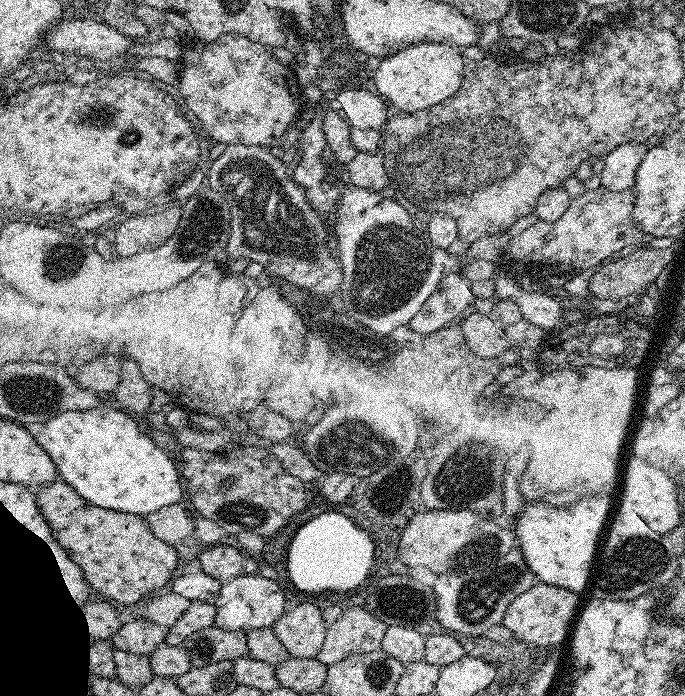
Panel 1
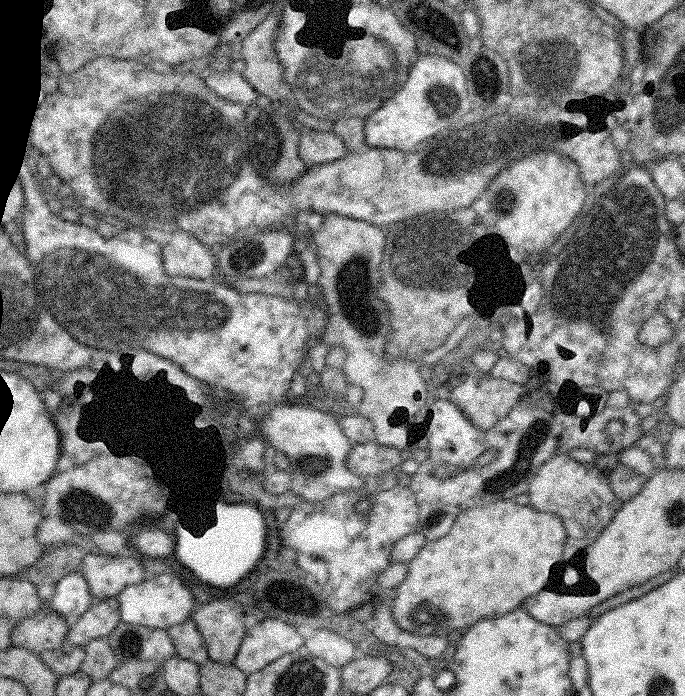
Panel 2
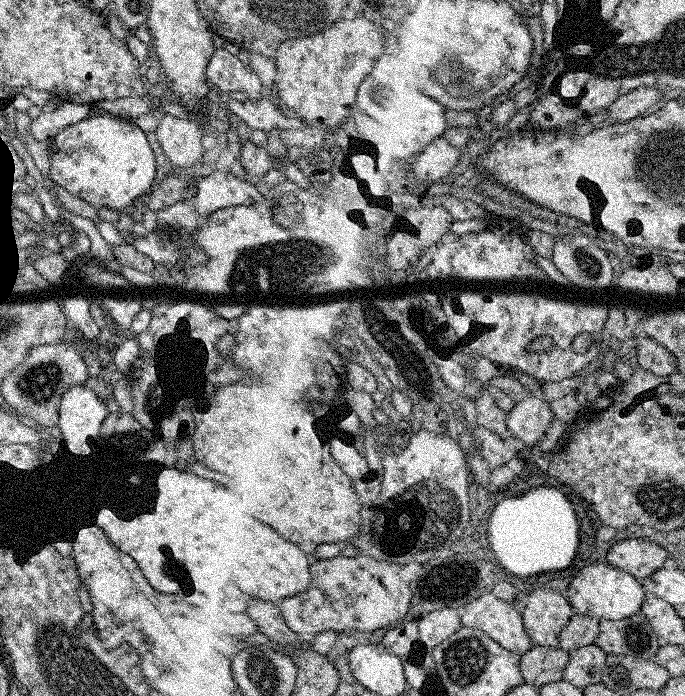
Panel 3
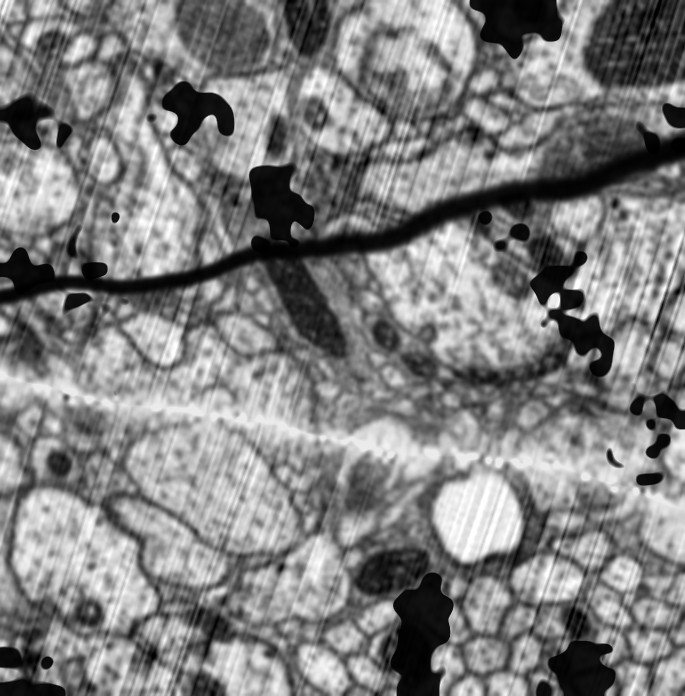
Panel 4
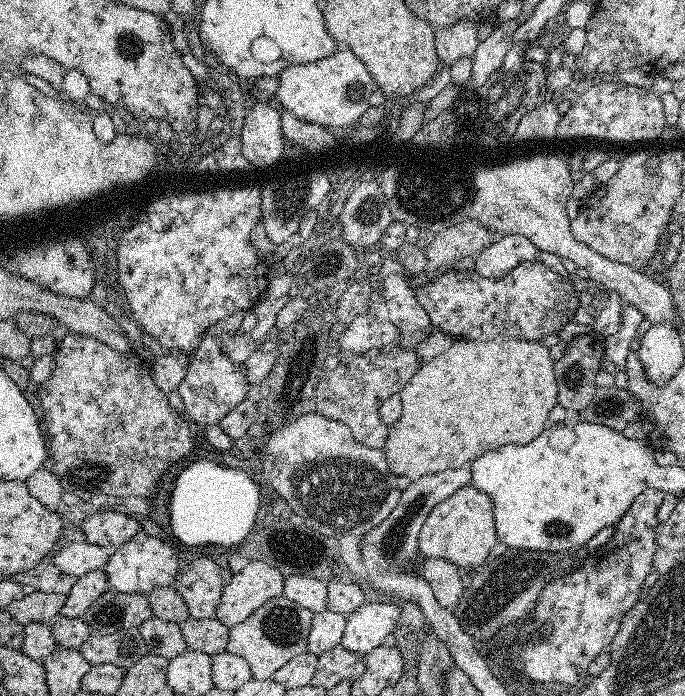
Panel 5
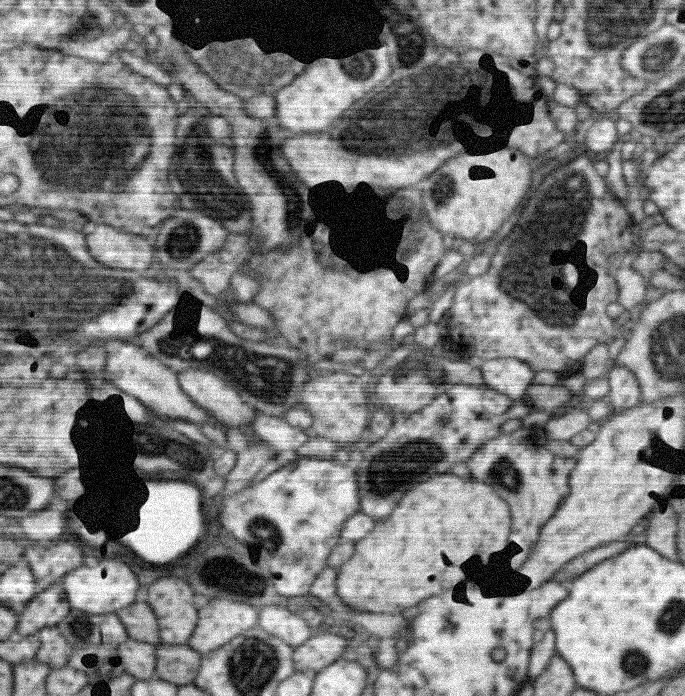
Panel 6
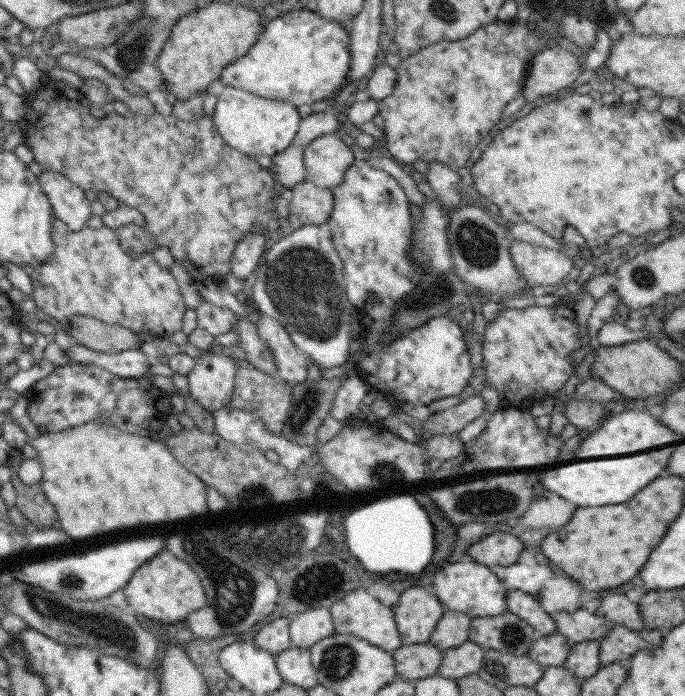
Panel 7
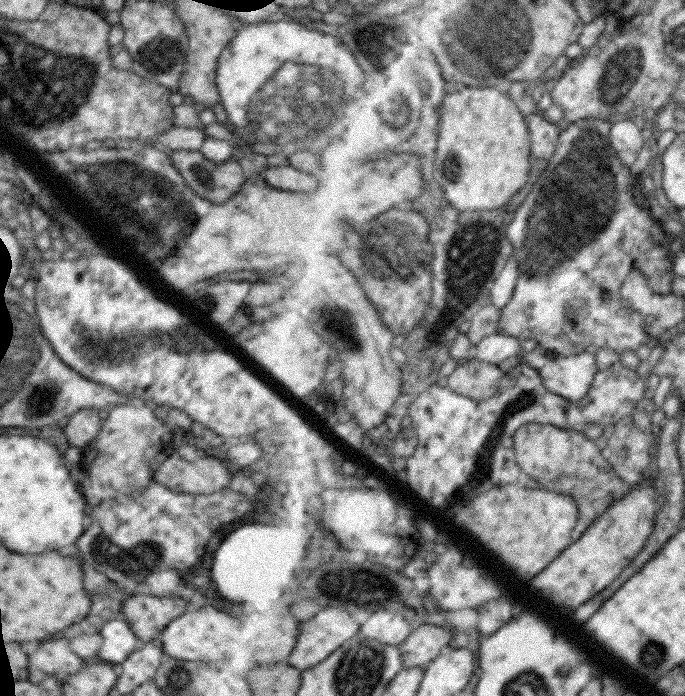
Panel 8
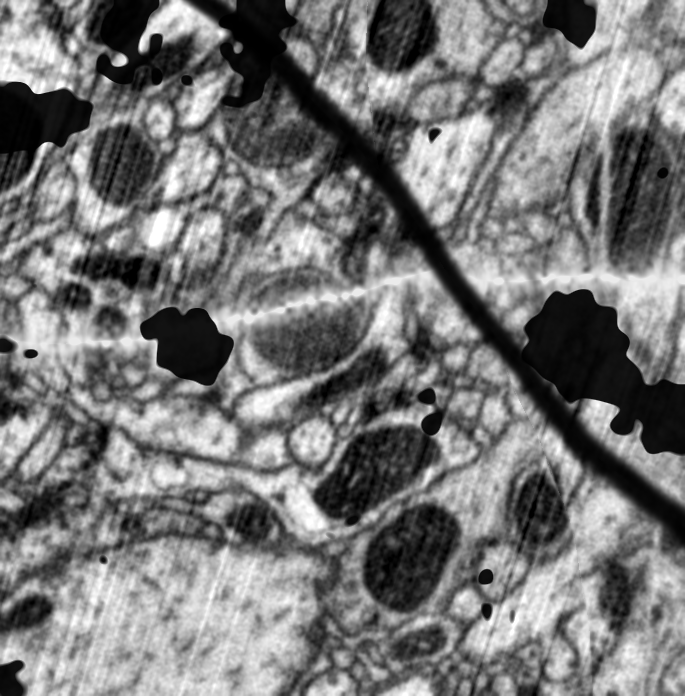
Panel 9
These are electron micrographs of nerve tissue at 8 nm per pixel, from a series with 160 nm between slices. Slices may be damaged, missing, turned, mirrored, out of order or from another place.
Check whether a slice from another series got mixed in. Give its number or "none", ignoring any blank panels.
9

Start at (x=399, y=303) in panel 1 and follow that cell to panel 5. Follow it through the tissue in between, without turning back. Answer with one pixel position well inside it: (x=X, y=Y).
(x=296, y=185)

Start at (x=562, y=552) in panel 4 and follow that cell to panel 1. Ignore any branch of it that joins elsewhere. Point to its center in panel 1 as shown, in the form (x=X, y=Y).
(x=226, y=563)

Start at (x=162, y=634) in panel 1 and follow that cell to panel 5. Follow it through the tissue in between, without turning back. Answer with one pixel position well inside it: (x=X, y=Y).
(x=40, y=608)

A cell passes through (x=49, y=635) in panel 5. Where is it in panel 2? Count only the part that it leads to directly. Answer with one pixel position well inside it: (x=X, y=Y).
(x=70, y=660)

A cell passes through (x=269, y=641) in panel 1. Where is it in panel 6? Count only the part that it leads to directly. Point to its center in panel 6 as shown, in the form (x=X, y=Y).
(x=142, y=622)

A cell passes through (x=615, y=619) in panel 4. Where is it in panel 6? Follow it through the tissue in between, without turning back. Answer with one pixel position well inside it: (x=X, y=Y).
(x=51, y=607)

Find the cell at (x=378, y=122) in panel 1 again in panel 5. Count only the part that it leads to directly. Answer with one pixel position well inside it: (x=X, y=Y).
(x=263, y=137)

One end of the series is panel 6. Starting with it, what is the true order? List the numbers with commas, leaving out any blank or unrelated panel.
6, 2, 8, 4, 3, 5, 7, 1

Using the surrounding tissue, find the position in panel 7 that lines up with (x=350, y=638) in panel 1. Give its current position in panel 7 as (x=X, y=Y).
(x=360, y=622)

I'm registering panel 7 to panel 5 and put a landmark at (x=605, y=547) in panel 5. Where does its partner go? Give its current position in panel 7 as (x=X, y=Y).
(x=16, y=607)

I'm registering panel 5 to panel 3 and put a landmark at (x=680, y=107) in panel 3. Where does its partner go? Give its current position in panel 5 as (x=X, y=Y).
(x=33, y=96)

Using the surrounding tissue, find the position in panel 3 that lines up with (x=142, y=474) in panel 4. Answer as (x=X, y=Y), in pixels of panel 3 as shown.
(x=224, y=452)

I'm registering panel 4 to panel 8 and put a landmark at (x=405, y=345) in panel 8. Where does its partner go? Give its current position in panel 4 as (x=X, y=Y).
(x=323, y=296)

